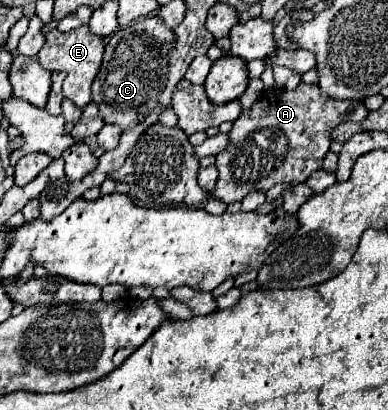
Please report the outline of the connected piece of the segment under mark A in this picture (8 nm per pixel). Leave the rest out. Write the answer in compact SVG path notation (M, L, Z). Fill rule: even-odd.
M300 83L294 91L266 91L262 93L260 101L252 109L246 109L240 113L240 117L234 121L234 127L230 131L230 143L228 147L216 155L216 167L218 167L218 181L212 191L212 197L224 201L224 203L234 203L242 201L244 195L250 191L268 191L270 187L284 183L284 185L296 185L304 183L310 173L322 169L322 161L326 153L330 151L330 135L334 127L342 121L360 122L369 113L363 102L338 101L332 97L326 97L320 93L318 85L308 85Z

